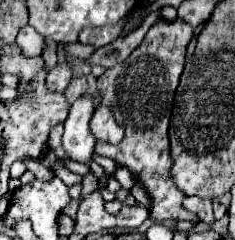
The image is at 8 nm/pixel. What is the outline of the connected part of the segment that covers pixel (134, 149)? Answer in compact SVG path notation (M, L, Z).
M180 18L172 22L156 20L146 32L142 44L124 62L116 64L114 68L108 68L102 76L98 76L100 104L106 104L106 108L112 110L118 124L124 126L126 136L118 144L98 142L96 152L100 156L112 158L116 164L126 166L132 172L134 180L148 192L152 200L150 208L152 222L180 218L200 224L200 218L194 212L186 210L182 204L186 194L180 192L170 180L172 160L168 144L168 124L174 92L178 88L180 74L184 70L184 54L188 42L192 40L192 34L194 34L192 26Z

